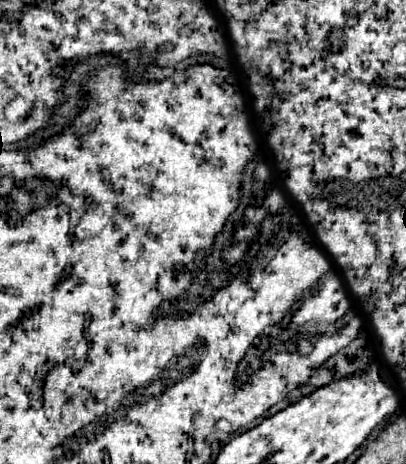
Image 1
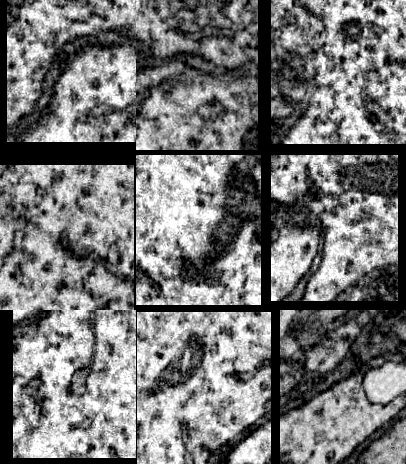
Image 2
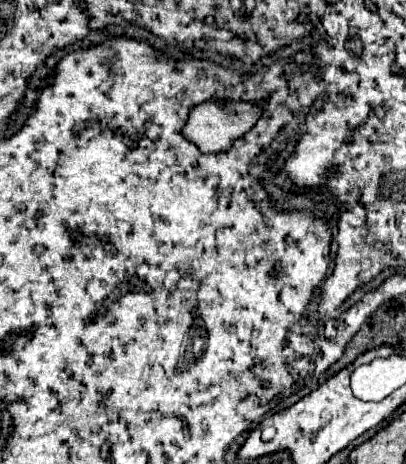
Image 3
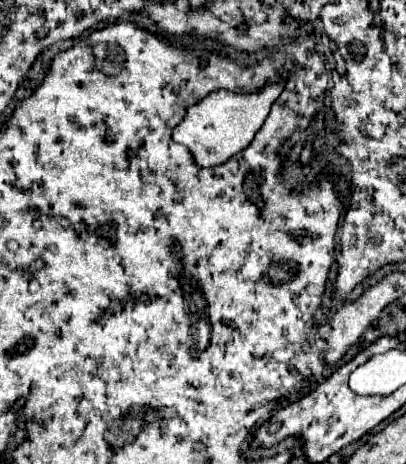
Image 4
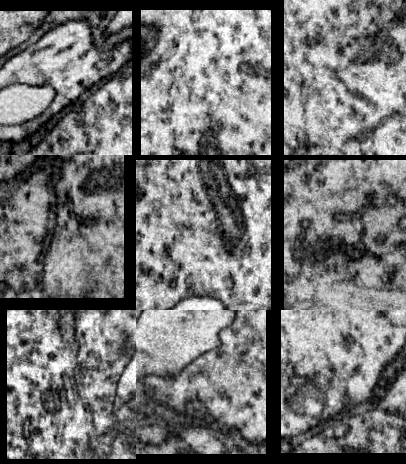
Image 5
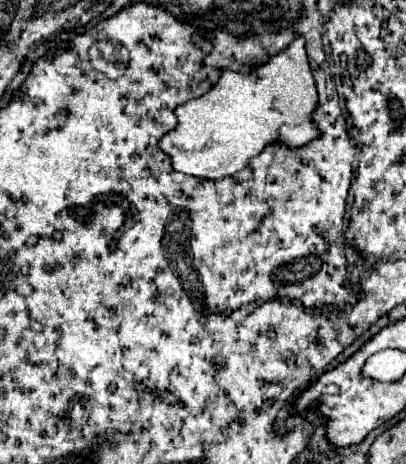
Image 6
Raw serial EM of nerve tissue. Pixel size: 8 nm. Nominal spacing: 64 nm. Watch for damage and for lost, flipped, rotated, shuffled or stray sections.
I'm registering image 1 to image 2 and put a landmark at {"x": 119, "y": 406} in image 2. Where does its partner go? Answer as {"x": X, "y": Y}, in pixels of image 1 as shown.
{"x": 114, "y": 409}

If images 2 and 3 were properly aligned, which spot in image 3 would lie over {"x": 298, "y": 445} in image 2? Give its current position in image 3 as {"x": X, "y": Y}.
{"x": 289, "y": 445}

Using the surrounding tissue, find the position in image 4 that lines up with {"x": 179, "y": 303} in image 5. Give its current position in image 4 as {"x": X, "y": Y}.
{"x": 226, "y": 166}

